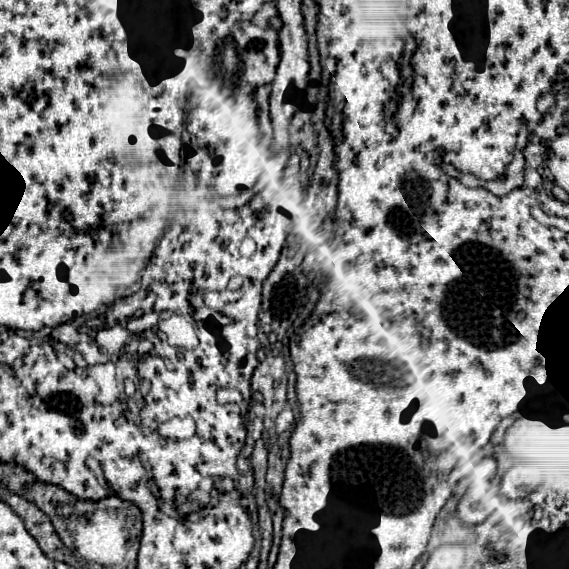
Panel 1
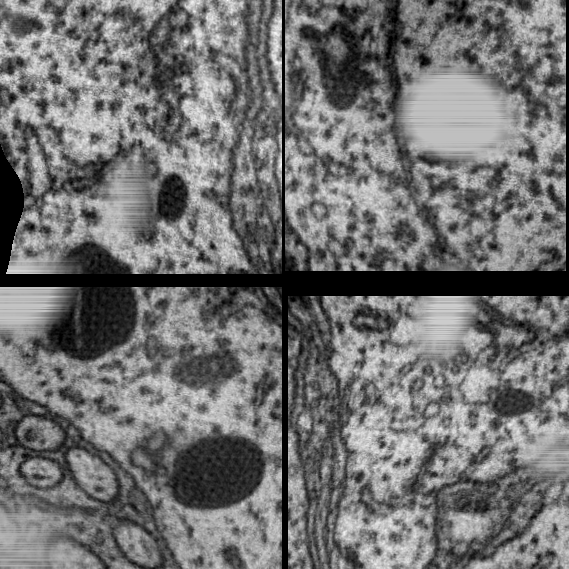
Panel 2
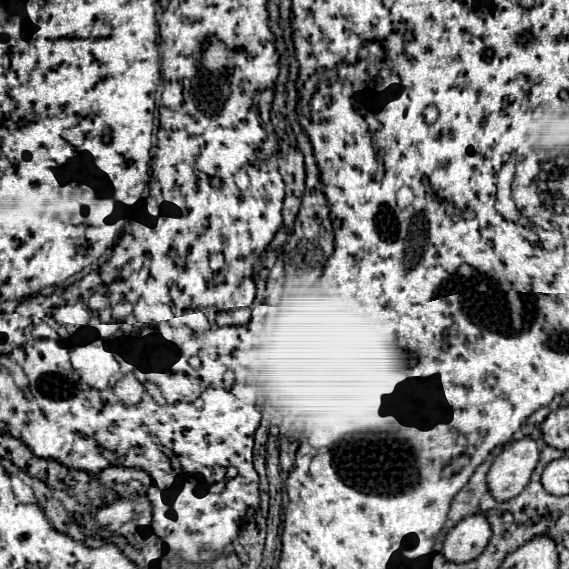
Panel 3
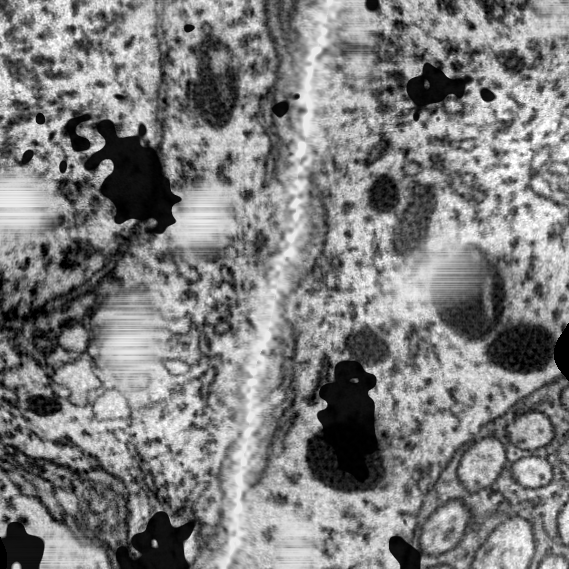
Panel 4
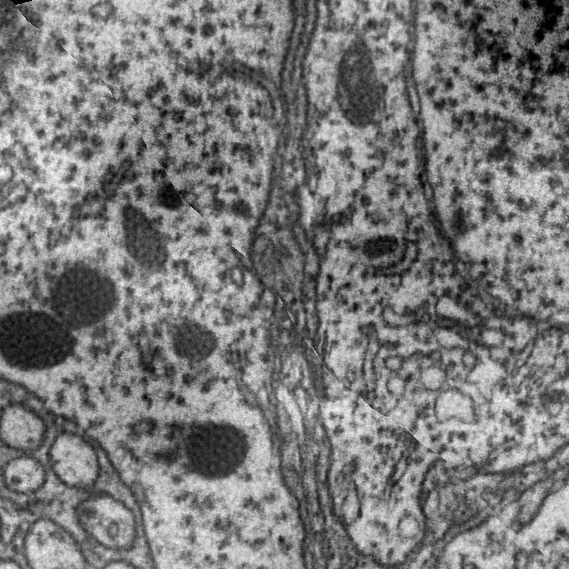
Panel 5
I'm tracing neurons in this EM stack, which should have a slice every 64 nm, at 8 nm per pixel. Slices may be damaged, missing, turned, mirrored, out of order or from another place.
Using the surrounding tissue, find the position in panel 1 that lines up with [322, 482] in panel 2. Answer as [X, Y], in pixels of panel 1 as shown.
[264, 486]

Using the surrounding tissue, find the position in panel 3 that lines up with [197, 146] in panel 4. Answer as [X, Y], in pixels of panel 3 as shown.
[189, 135]

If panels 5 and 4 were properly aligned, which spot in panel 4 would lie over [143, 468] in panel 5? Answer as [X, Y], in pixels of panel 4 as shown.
[416, 472]

